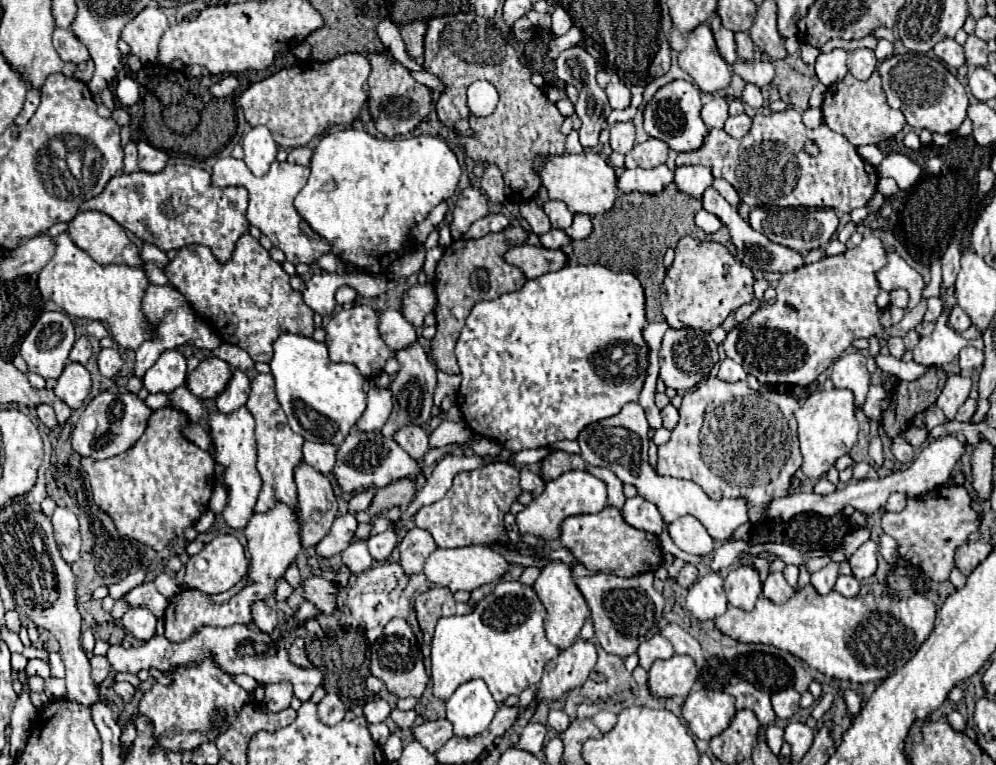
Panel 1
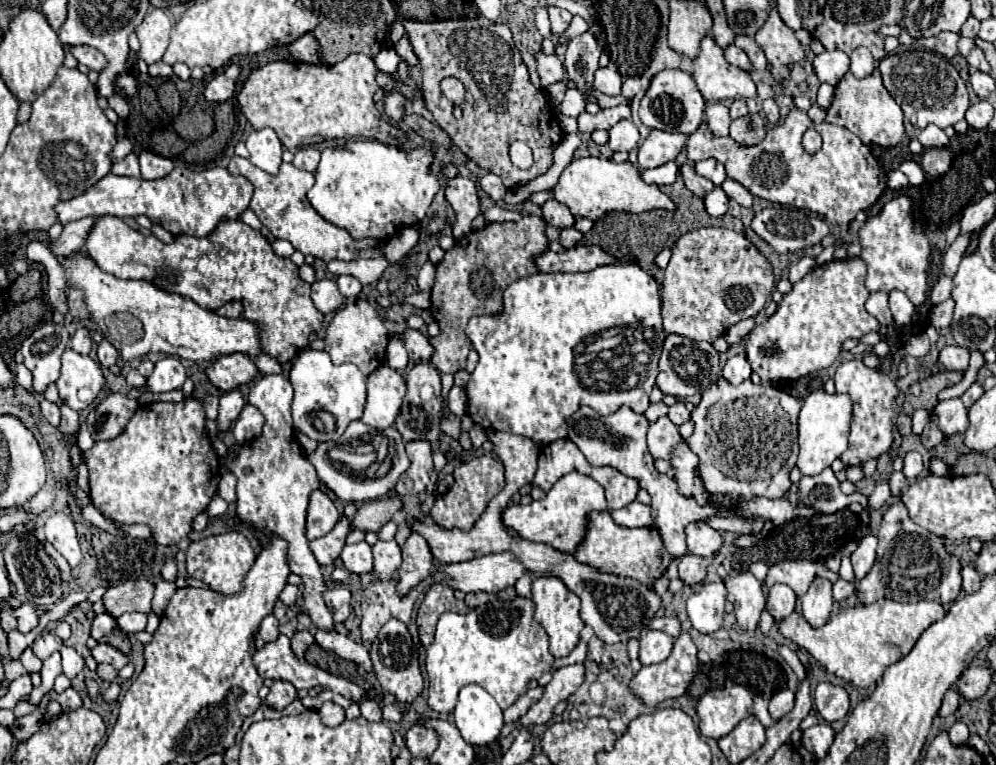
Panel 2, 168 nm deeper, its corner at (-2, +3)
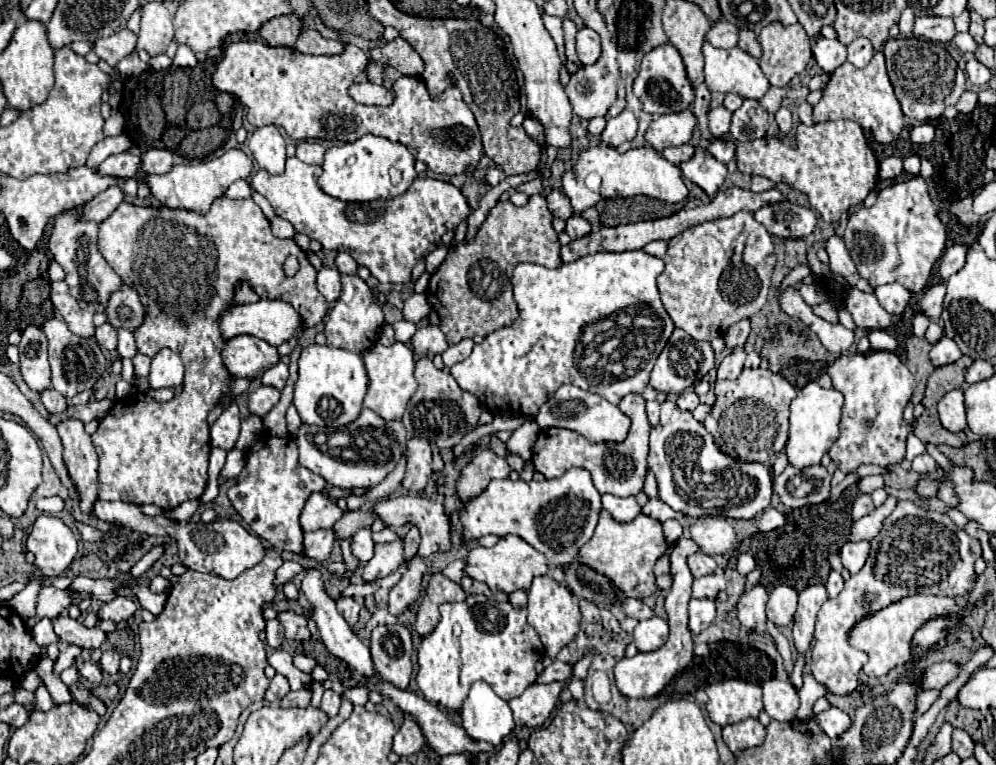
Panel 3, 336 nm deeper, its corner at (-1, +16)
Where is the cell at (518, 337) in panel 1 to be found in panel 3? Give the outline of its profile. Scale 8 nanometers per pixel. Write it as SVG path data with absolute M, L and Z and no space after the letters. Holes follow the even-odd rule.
M632 250L632 252L620 252L620 254L598 252L592 256L584 256L572 264L562 264L560 268L554 268L554 270L548 270L548 268L538 266L538 264L518 264L514 270L514 276L512 276L514 298L516 298L516 304L520 310L518 320L510 328L502 328L502 330L488 334L482 344L474 346L474 350L468 358L464 358L462 362L458 362L450 368L450 374L456 378L460 388L474 394L488 412L492 412L492 414L508 412L508 414L526 416L530 420L536 418L540 404L562 384L576 384L578 388L590 390L590 392L606 398L612 404L618 404L620 398L630 394L630 392L642 394L644 388L648 386L652 362L646 362L632 376L620 376L618 378L618 376L606 374L604 380L600 380L598 384L592 384L576 368L574 348L576 348L576 342L578 342L582 328L586 324L596 322L600 318L606 318L606 316L610 316L618 310L624 310L628 306L646 304L664 318L666 312L662 306L658 282L656 282L656 278L660 276L662 270L664 270L664 262L656 256L646 254L644 250Z

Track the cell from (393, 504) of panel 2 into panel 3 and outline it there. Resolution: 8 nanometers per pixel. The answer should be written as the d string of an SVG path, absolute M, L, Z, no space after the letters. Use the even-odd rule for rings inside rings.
M356 510L356 512L344 512L342 518L334 524L334 532L338 536L338 540L348 540L352 538L360 528L370 528L370 524L374 522L374 514L370 510L362 512L362 510Z

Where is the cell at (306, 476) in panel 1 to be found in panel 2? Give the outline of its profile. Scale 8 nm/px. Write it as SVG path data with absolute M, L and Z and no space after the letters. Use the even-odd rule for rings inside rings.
M315 489L309 497L307 507L307 539L317 539L327 535L339 521L339 511L327 493Z

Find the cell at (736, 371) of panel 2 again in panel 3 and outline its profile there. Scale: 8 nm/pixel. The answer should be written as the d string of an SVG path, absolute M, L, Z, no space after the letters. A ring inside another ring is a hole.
M734 348L720 362L720 366L718 366L718 380L736 380L740 376L740 372L742 372L744 360L746 360L744 348Z

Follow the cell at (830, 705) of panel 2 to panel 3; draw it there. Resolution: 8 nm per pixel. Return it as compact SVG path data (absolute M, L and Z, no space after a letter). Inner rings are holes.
M910 500L898 502L896 510L886 518L880 534L872 540L872 550L864 568L844 584L844 590L836 598L826 600L816 616L810 660L810 672L814 678L826 684L832 694L852 694L858 686L858 674L868 662L868 654L850 646L850 630L866 616L912 594L956 598L972 592L978 580L974 562L980 556L980 542L958 528L946 514L926 510Z

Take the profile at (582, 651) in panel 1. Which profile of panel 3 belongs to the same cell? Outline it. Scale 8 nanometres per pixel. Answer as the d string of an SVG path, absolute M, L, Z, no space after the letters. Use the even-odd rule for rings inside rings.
M556 682L532 684L524 690L522 696L512 698L508 704L514 712L516 724L526 728L540 728L554 710L562 686L564 684L556 684Z

